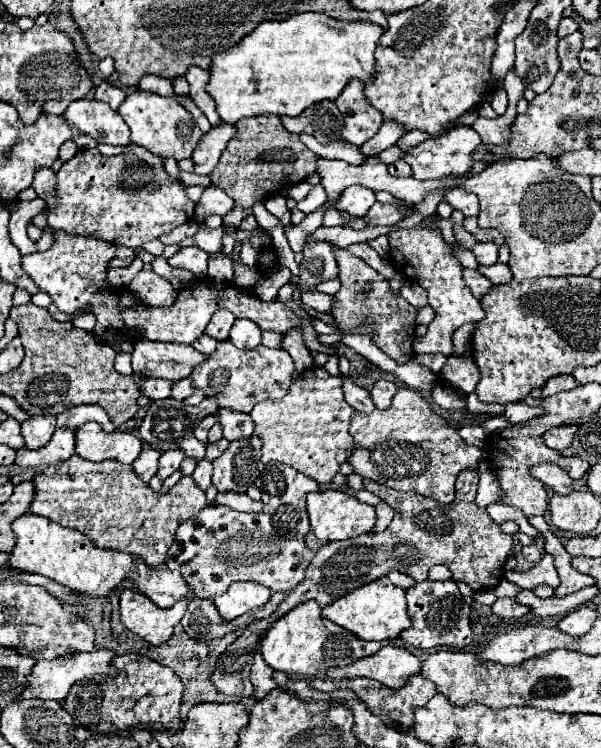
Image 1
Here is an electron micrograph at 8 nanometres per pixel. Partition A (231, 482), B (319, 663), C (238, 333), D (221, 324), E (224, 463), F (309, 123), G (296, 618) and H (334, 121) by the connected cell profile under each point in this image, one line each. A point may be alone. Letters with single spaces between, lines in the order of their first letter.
A E
B G
C
D
F H

